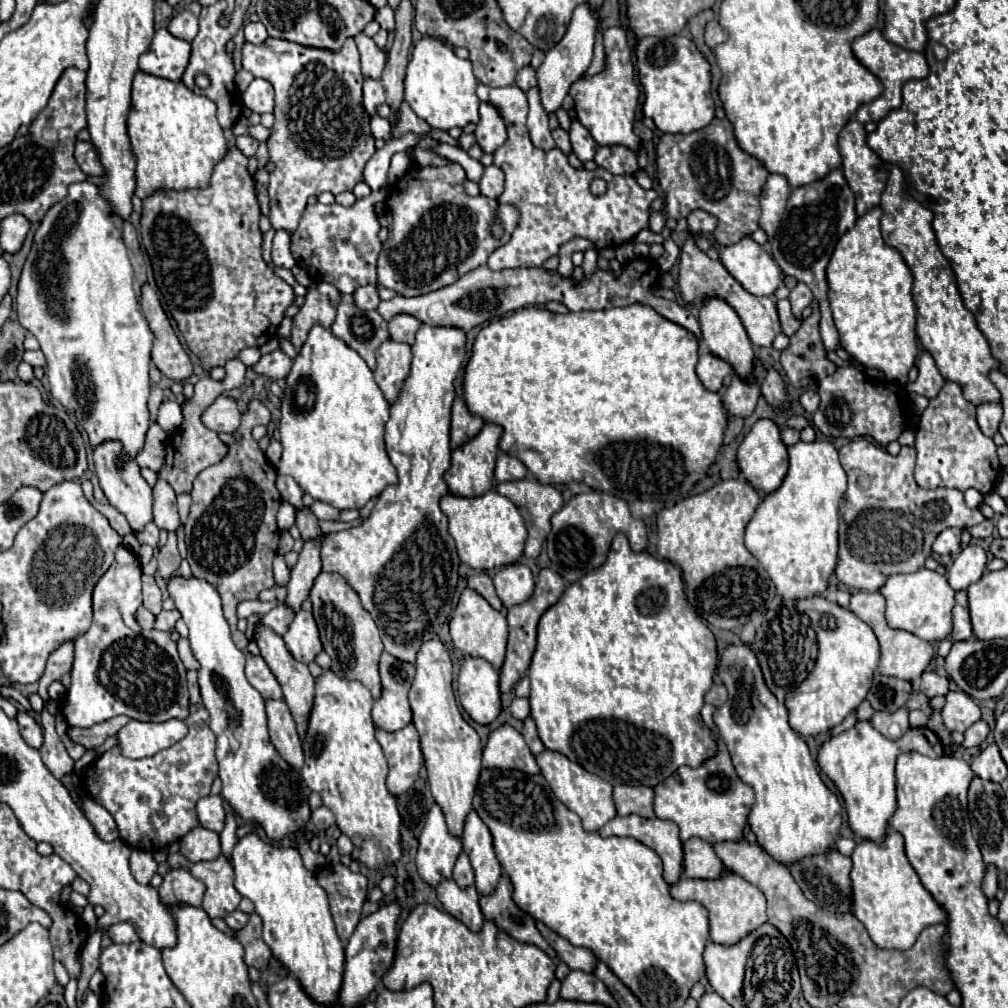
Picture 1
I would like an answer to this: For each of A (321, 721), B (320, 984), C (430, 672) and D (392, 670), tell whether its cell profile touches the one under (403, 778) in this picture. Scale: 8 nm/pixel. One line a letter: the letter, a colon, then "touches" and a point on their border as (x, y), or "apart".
A: touches (386, 761)
B: apart
C: touches (420, 744)
D: touches (394, 730)

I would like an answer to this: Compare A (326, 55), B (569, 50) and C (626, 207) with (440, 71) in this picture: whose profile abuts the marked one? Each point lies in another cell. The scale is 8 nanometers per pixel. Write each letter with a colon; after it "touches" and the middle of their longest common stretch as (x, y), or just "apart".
A: apart
B: apart
C: touches (477, 93)

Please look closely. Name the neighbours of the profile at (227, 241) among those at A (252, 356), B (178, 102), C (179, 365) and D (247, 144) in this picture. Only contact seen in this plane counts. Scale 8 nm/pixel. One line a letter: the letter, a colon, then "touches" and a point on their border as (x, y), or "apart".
A: touches (245, 347)
B: touches (189, 188)
C: touches (160, 296)
D: touches (243, 153)

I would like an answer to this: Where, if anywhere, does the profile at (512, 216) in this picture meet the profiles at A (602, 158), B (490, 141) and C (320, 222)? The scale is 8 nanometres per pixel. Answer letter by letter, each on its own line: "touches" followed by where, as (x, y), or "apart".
A: apart
B: apart
C: touches (376, 263)

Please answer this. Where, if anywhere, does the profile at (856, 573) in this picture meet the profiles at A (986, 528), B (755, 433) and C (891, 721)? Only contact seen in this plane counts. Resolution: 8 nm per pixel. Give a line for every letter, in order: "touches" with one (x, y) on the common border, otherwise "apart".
A: touches (976, 524)
B: apart
C: apart

